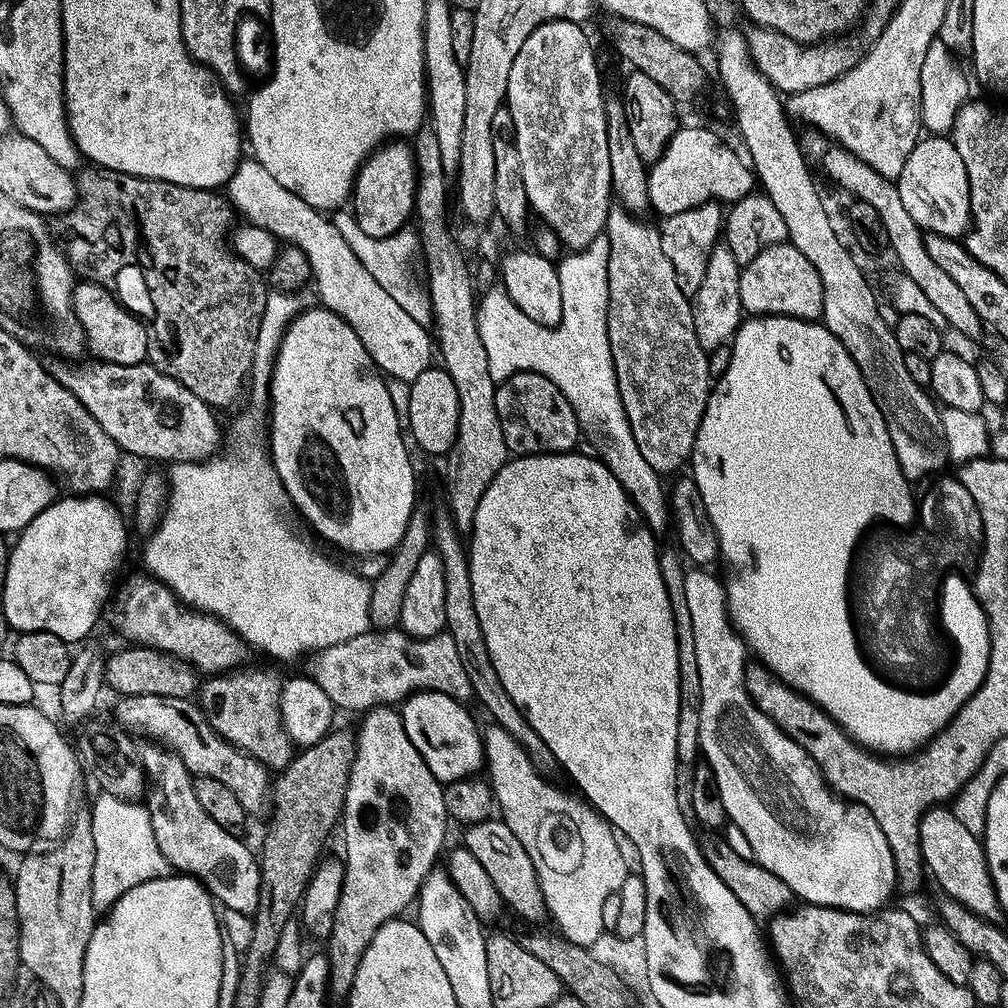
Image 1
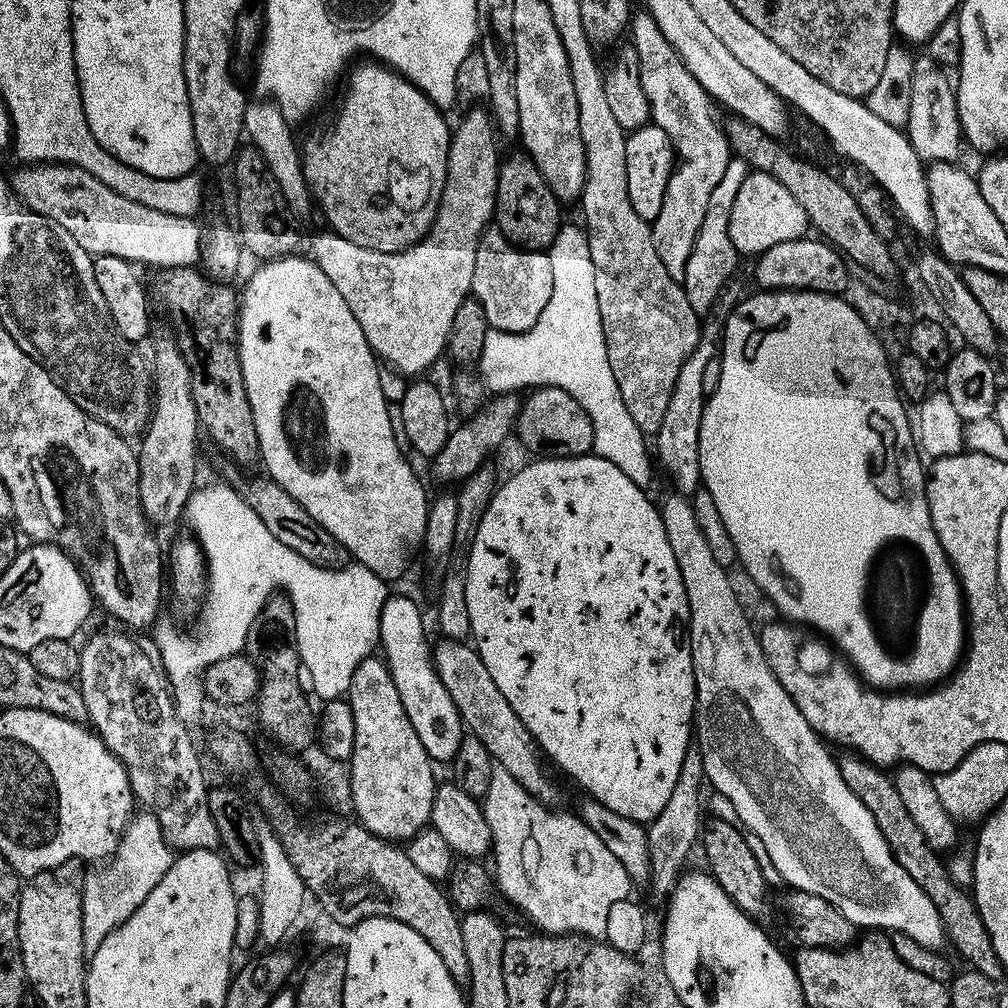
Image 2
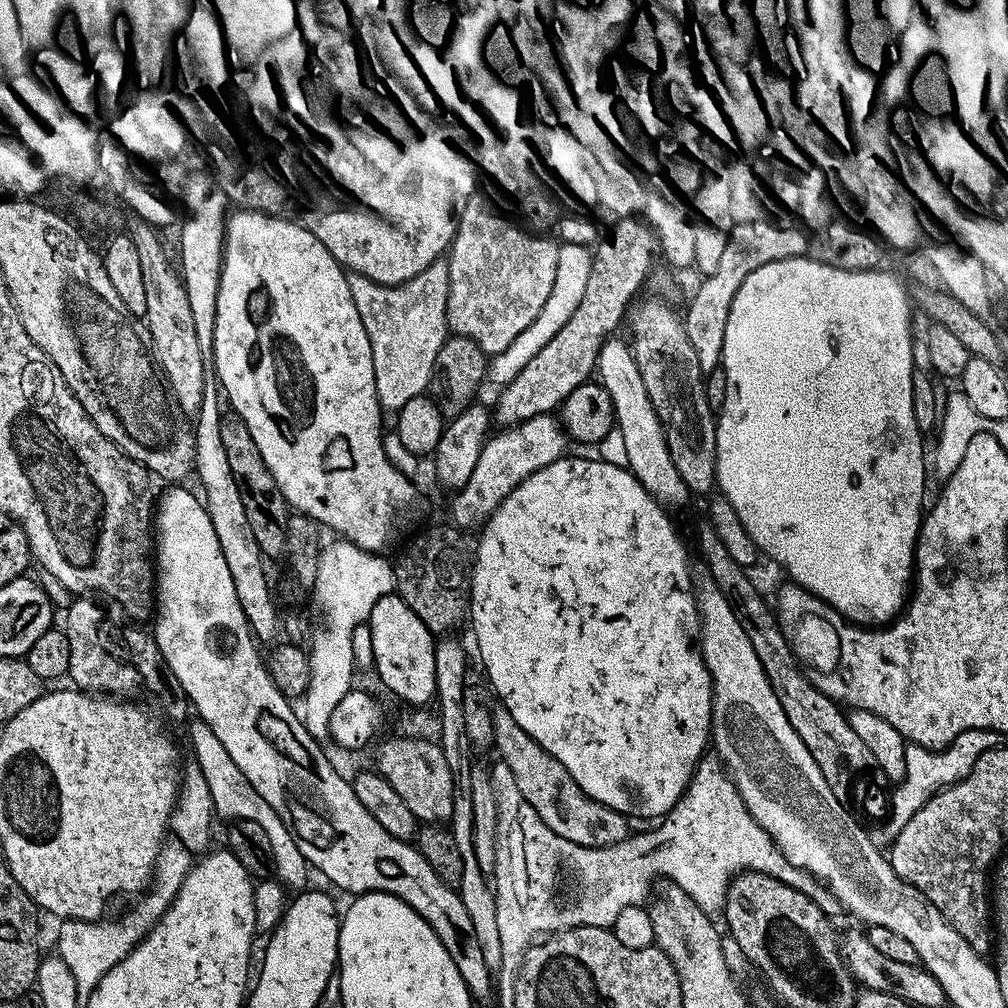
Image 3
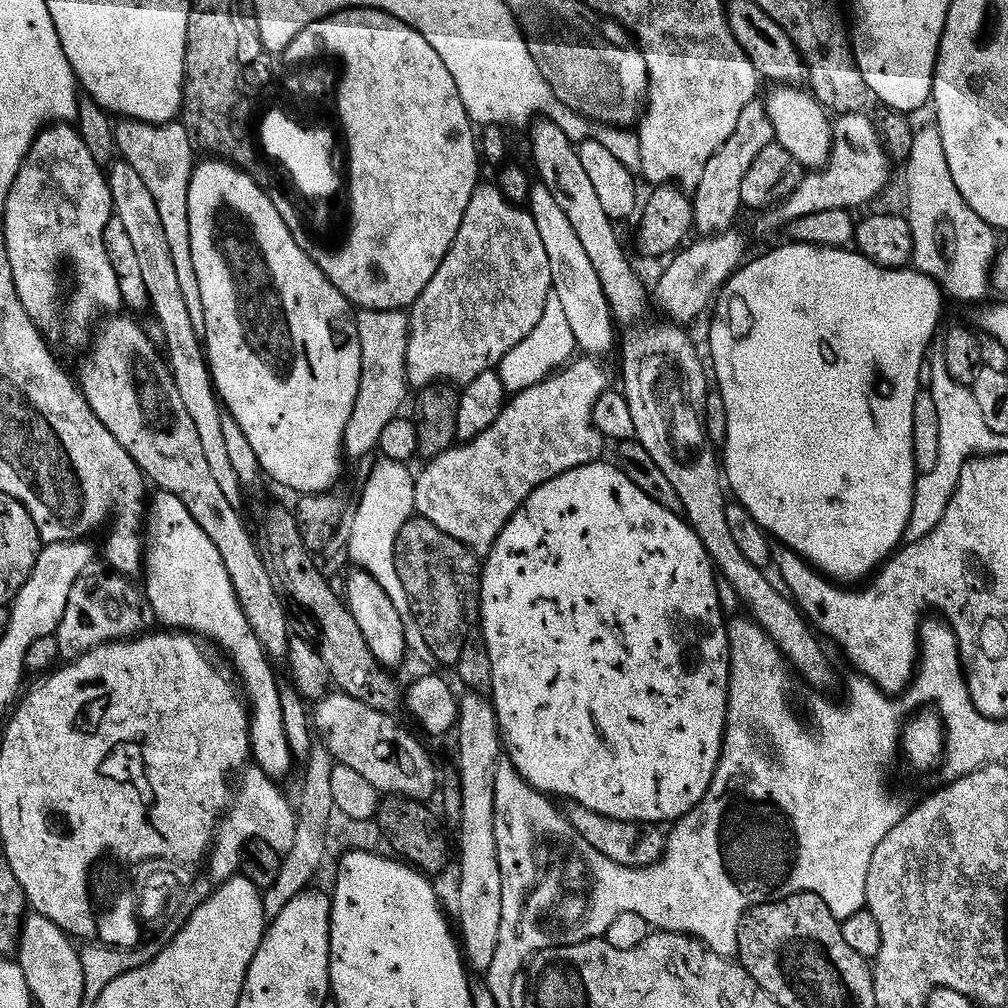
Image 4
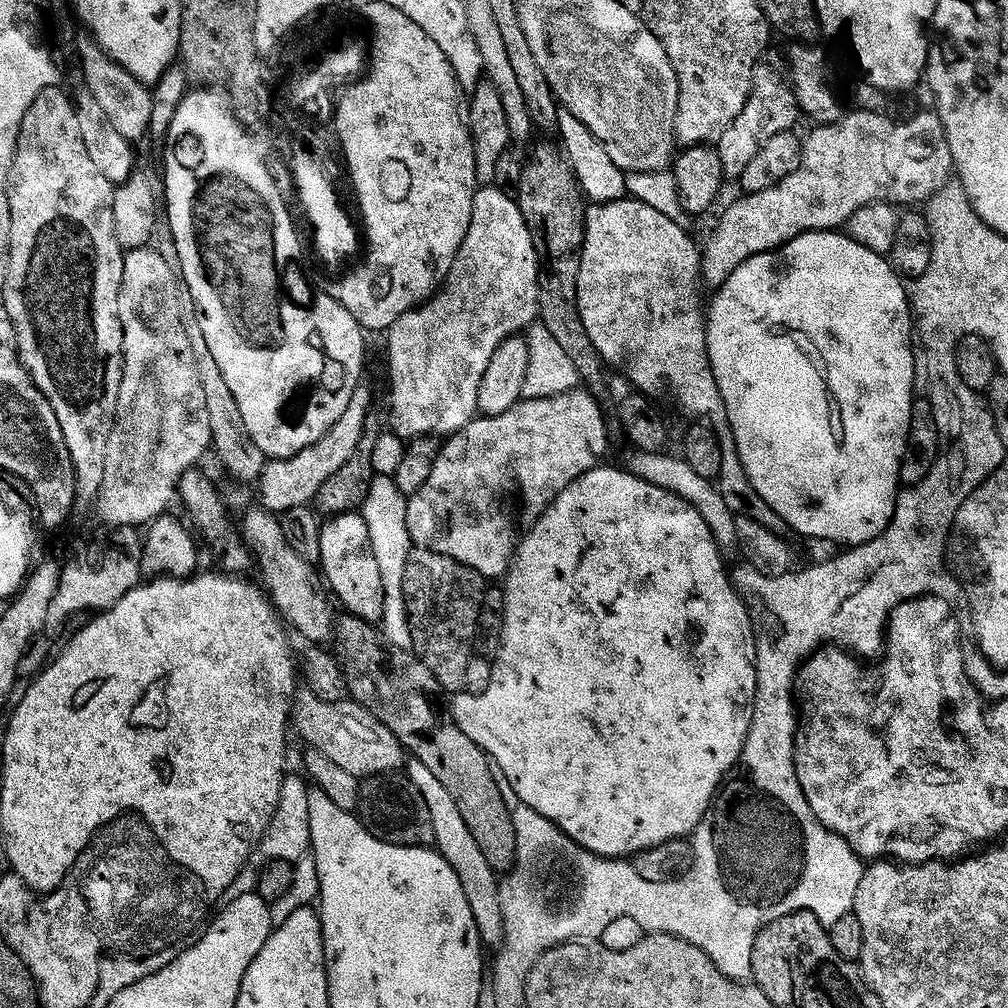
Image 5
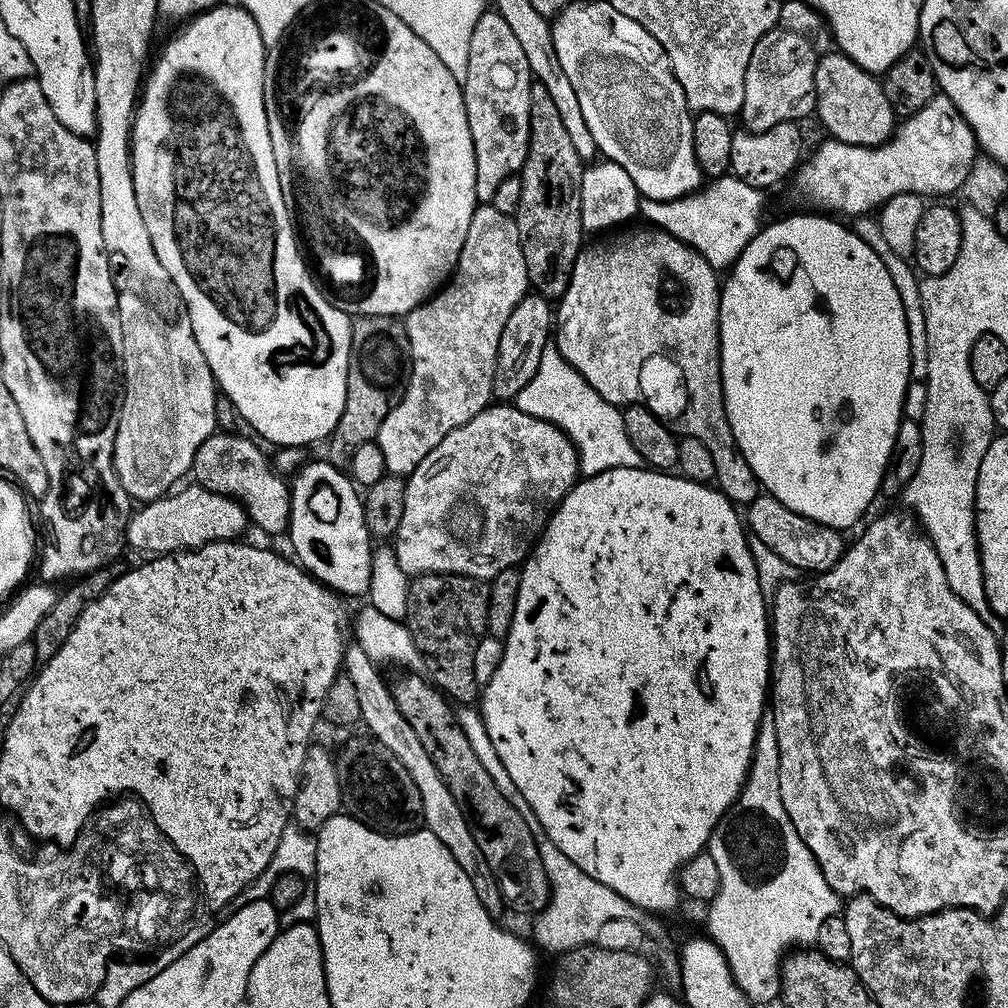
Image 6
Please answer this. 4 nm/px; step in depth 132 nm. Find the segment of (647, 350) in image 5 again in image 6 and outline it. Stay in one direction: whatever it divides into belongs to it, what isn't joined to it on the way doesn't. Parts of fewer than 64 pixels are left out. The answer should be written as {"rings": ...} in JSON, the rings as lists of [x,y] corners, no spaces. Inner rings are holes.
{"rings":[[[655,226],[643,227],[636,228],[633,232],[621,231],[619,234],[597,239],[600,240],[597,244],[590,246],[588,244],[577,255],[573,272],[570,274],[569,286],[554,308],[554,347],[562,354],[562,358],[566,358],[566,362],[570,362],[570,366],[574,366],[574,370],[578,370],[578,374],[582,374],[582,378],[586,378],[586,382],[590,382],[590,386],[598,395],[606,398],[606,402],[617,406],[627,406],[639,404],[642,401],[644,407],[649,408],[673,432],[680,436],[698,438],[698,442],[704,443],[706,450],[710,450],[710,458],[714,458],[715,487],[724,493],[727,500],[746,506],[753,498],[761,495],[762,489],[754,470],[750,470],[750,462],[746,462],[742,450],[738,450],[738,442],[734,438],[734,430],[730,430],[730,422],[724,405],[724,391],[720,377],[720,290],[722,284],[719,279],[716,281],[717,269],[712,268],[710,262],[706,262],[706,258],[702,258],[702,254],[695,252],[689,244],[683,244],[678,238],[674,238],[674,234],[664,232]]]}

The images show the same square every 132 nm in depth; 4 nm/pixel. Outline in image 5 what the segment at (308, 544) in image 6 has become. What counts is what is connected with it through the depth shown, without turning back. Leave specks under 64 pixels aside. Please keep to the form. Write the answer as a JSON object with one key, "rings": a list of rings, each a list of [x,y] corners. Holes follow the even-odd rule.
{"rings":[[[352,511],[329,515],[320,524],[320,538],[321,556],[318,568],[331,595],[344,603],[345,613],[357,616],[359,620],[379,621],[384,597],[382,574],[378,574],[378,562],[374,562],[370,534],[361,513]]]}

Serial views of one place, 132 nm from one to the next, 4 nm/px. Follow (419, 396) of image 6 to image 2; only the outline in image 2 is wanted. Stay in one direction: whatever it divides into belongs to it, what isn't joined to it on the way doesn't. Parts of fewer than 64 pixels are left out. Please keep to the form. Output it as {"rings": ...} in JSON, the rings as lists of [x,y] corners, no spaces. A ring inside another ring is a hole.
{"rings":[[[496,226],[489,227],[489,228],[487,229],[487,231],[485,231],[483,238],[481,238],[481,240],[480,240],[480,245],[478,246],[478,254],[477,254],[476,257],[474,258],[474,278],[472,279],[472,291],[471,291],[471,295],[472,295],[473,297],[475,297],[478,302],[480,302],[480,303],[482,304],[482,309],[484,309],[484,311],[485,311],[485,316],[486,316],[486,318],[488,319],[488,327],[489,327],[489,329],[495,330],[495,331],[497,331],[497,332],[525,332],[526,330],[530,330],[530,326],[534,326],[534,322],[538,322],[538,318],[539,318],[540,315],[542,314],[542,310],[546,310],[546,304],[547,304],[547,302],[550,300],[551,291],[552,291],[552,289],[553,289],[553,271],[550,270],[550,269],[547,268],[547,267],[545,267],[545,268],[540,267],[541,269],[540,269],[540,268],[536,268],[536,264],[535,264],[534,261],[532,261],[532,260],[524,260],[524,259],[526,259],[526,258],[529,257],[529,256],[530,256],[529,250],[527,250],[526,248],[519,248],[519,247],[515,246],[514,244],[512,244],[511,241],[509,241],[509,240],[507,239],[507,237],[505,237],[505,236],[503,235],[503,233],[500,232],[500,229],[499,229],[498,227],[496,227]],[[515,260],[524,260],[524,261],[522,261],[521,264],[520,264],[520,268],[521,268],[521,270],[524,271],[524,272],[516,272],[515,266],[512,265],[512,263],[514,263]]]}

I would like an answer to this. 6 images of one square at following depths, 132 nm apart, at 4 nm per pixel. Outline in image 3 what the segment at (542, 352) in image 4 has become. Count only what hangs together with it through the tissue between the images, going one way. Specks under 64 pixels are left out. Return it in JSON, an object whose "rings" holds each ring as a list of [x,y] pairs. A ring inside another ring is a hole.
{"rings":[[[566,242],[560,244],[554,286],[546,304],[542,306],[538,318],[534,318],[534,322],[530,322],[530,326],[526,326],[526,330],[522,330],[522,334],[518,334],[518,338],[514,338],[514,342],[506,346],[506,350],[491,357],[486,373],[489,381],[492,379],[496,386],[511,382],[518,374],[518,370],[522,370],[522,366],[526,366],[526,362],[530,362],[530,358],[534,358],[534,354],[538,354],[538,350],[542,350],[542,346],[546,346],[546,342],[550,342],[550,338],[554,338],[554,334],[558,334],[558,330],[562,330],[562,326],[570,322],[570,314],[574,314],[585,293],[591,265],[592,257],[589,249],[586,250],[578,244],[566,244]]]}

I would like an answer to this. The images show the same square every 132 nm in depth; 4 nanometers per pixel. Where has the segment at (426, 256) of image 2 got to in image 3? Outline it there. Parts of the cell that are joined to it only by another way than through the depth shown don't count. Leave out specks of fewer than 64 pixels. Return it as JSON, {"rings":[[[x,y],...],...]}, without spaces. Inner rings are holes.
{"rings":[[[432,264],[422,274],[401,284],[381,286],[364,276],[348,276],[350,298],[358,306],[358,318],[366,326],[370,354],[374,360],[376,401],[381,409],[399,412],[406,402],[429,391],[431,372],[438,352],[442,350],[448,331],[448,265]]]}

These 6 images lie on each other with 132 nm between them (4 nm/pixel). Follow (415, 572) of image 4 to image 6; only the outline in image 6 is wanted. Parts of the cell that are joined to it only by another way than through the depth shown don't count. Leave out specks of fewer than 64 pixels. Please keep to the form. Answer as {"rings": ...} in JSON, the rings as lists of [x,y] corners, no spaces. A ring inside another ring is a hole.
{"rings":[[[427,572],[421,576],[411,577],[404,620],[414,638],[414,646],[420,651],[420,655],[426,661],[426,664],[428,660],[429,673],[427,672],[427,675],[432,683],[445,696],[451,698],[460,706],[471,705],[478,692],[478,682],[474,678],[474,650],[478,647],[480,639],[486,634],[488,626],[487,609],[488,584],[485,581],[475,580],[472,576],[450,574],[449,572]]]}

